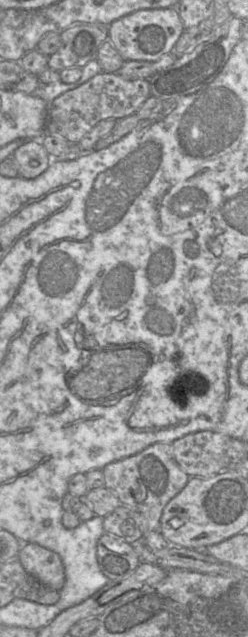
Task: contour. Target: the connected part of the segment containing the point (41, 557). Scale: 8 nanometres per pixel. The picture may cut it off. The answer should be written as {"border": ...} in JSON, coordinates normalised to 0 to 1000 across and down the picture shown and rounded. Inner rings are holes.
{"border":[[[89,852],[73,878],[101,896],[177,920],[226,928],[262,917],[262,893],[242,873],[145,852]]]}

